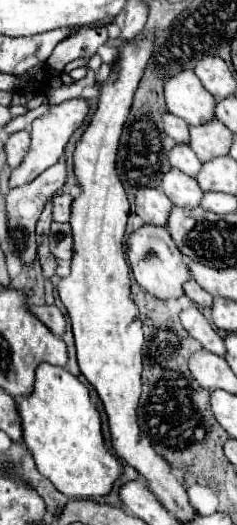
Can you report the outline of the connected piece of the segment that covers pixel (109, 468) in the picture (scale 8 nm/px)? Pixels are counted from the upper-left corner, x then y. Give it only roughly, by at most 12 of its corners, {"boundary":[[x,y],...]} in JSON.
{"boundary":[[40,364],[24,444],[70,498],[108,496],[122,462],[88,388]]}

